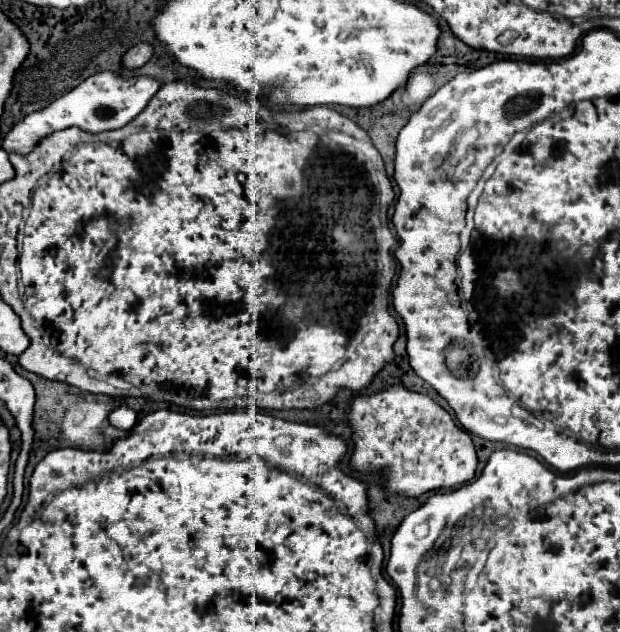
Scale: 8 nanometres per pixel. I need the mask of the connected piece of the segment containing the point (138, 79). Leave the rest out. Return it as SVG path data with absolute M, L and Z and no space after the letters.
M99 72L95 76L89 76L85 82L81 82L77 88L63 94L55 102L51 102L47 108L35 114L29 114L21 122L17 122L15 128L5 136L3 150L7 150L9 154L13 152L19 156L27 156L39 144L39 140L47 138L49 134L57 130L71 128L71 126L77 126L89 134L123 128L127 122L131 122L137 114L143 112L143 108L155 96L159 86L161 84L157 80L147 78L147 76L135 76L129 80L113 72Z

